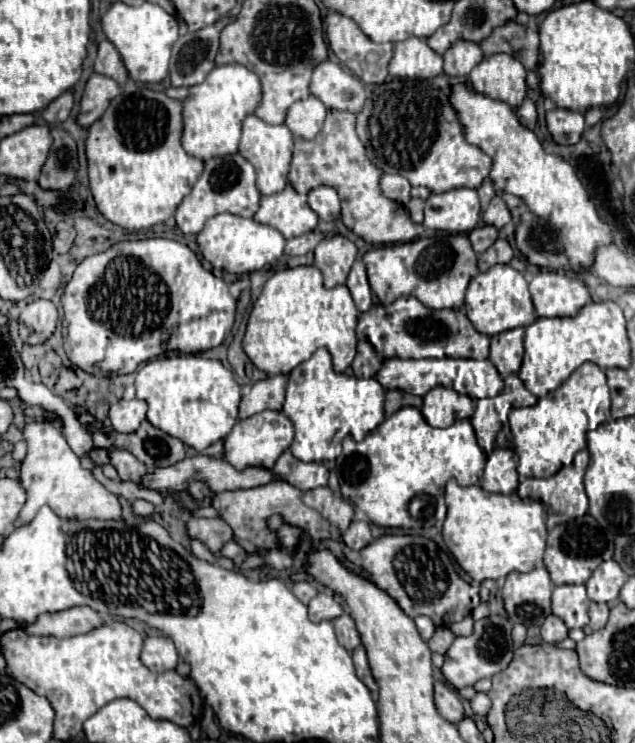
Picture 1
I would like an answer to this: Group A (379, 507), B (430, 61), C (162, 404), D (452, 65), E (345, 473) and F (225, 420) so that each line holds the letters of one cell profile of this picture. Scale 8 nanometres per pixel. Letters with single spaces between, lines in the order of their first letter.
A E
B
C F
D

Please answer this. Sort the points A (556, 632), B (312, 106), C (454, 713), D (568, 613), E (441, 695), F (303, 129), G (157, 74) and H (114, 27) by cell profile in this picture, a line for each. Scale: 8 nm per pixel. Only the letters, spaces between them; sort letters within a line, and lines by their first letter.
A
B F
C E
D
G H

